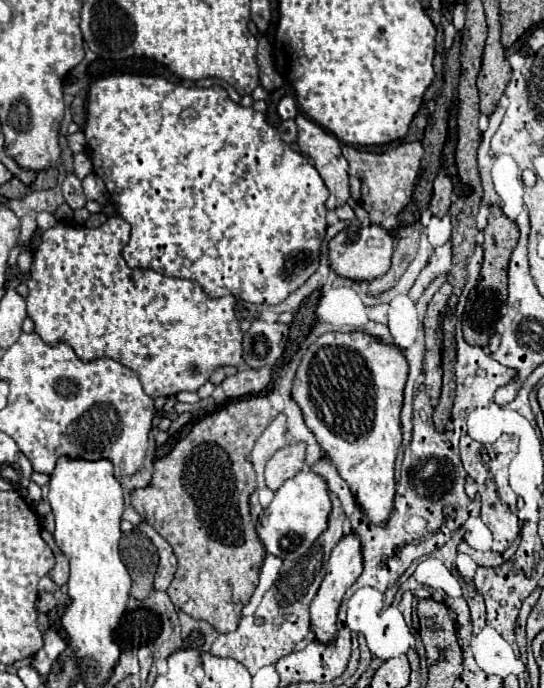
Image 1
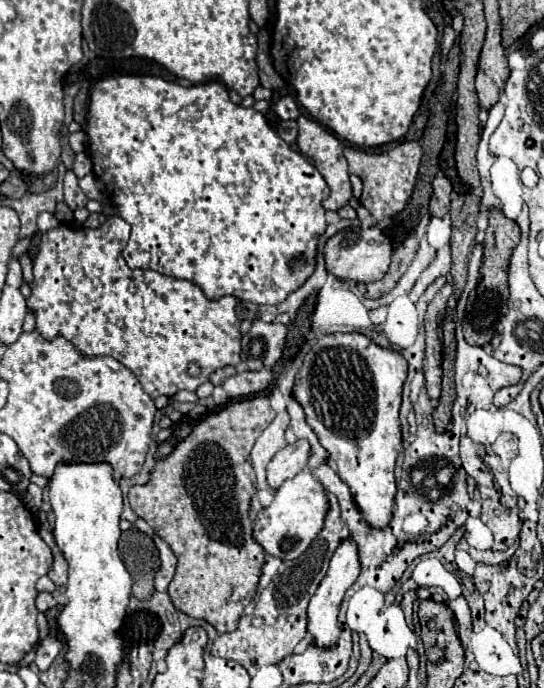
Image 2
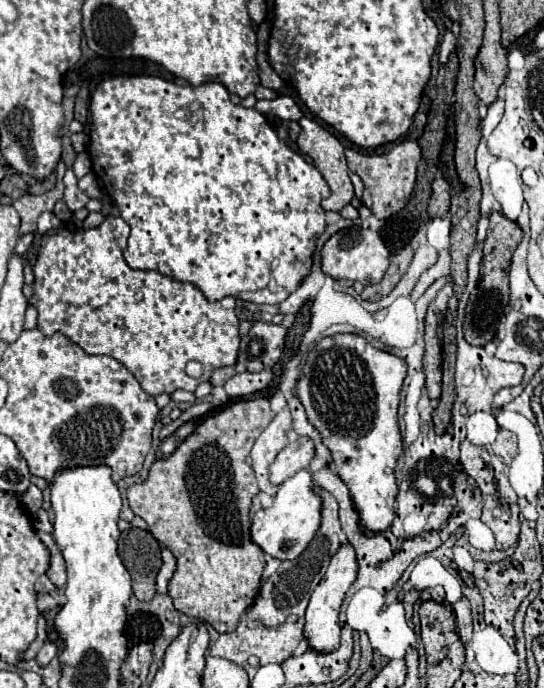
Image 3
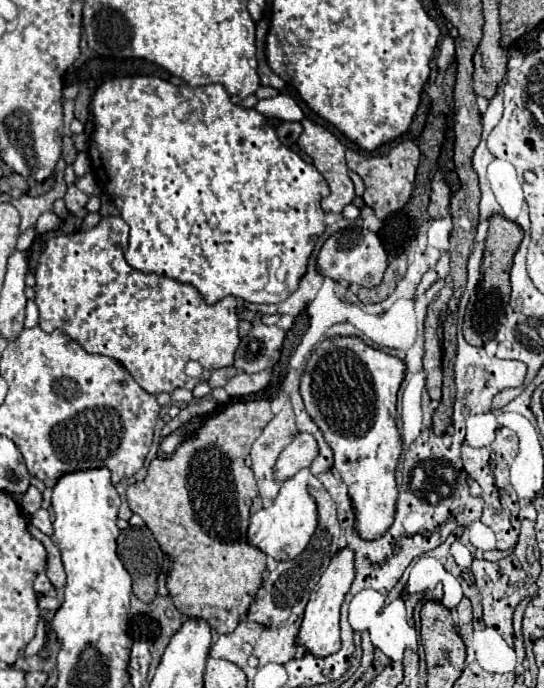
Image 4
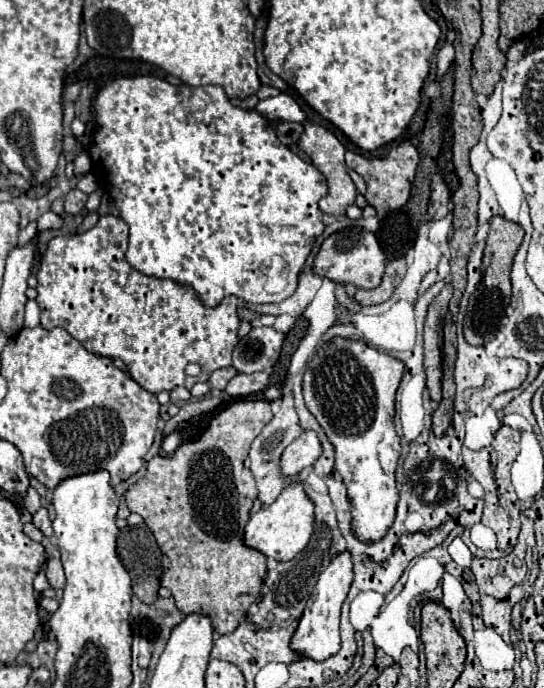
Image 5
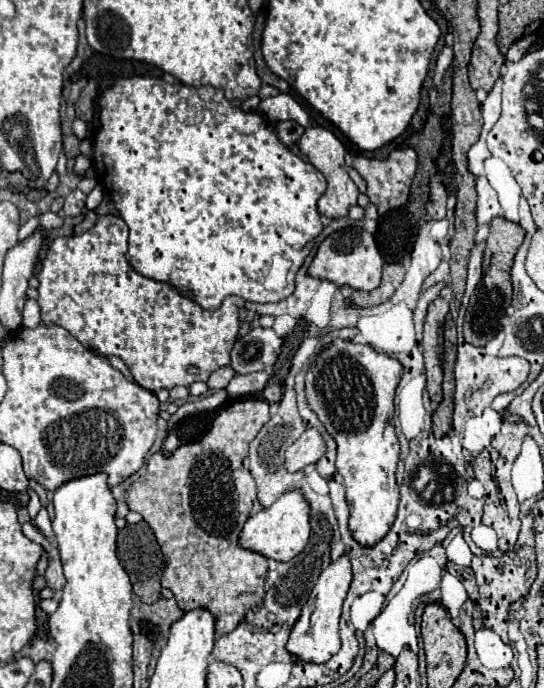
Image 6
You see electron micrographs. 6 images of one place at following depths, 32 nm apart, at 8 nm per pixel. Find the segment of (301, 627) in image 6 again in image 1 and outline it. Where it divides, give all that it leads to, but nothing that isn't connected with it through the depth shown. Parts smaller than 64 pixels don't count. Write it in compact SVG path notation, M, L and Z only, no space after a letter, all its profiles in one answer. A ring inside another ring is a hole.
M354 532L342 536L342 540L336 544L332 550L330 562L328 562L328 572L320 584L320 590L316 598L310 604L310 616L312 616L312 632L320 642L330 642L336 636L336 614L340 608L340 602L344 598L344 592L356 582L360 572L364 570L364 556L362 556L362 544Z

